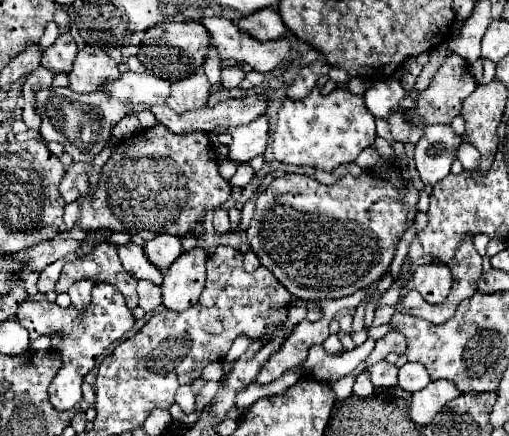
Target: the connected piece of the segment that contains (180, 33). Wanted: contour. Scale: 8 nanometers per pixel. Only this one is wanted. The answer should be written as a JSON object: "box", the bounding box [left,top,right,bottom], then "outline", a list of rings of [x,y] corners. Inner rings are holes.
{"box":[137,20,209,82],"outline":[[[173,20],[173,22],[161,22],[159,26],[153,26],[151,30],[145,32],[137,58],[147,68],[149,74],[175,82],[175,80],[189,78],[191,74],[197,74],[205,62],[207,50],[209,50],[209,34],[201,22],[197,20],[175,22]]]}

